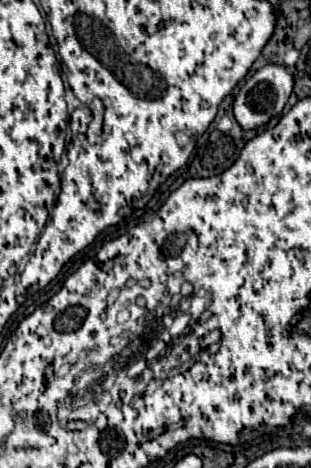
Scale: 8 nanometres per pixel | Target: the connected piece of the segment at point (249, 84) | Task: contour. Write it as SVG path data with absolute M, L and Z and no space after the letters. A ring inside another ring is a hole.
M266 65L262 69L258 69L238 91L234 103L232 103L232 111L234 117L238 121L238 125L248 131L248 129L258 129L262 125L266 125L272 117L278 117L292 93L292 85L294 79L292 75L286 71L286 67L282 65Z

